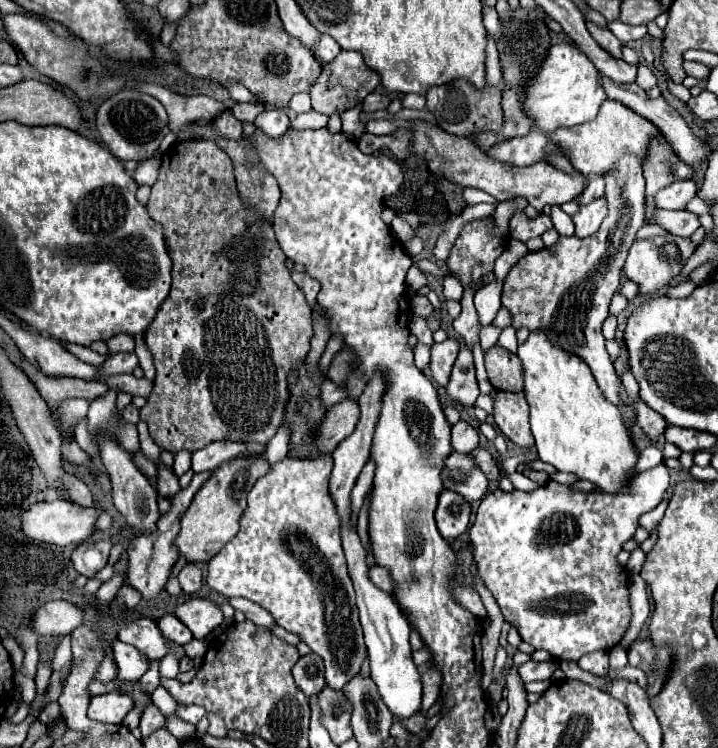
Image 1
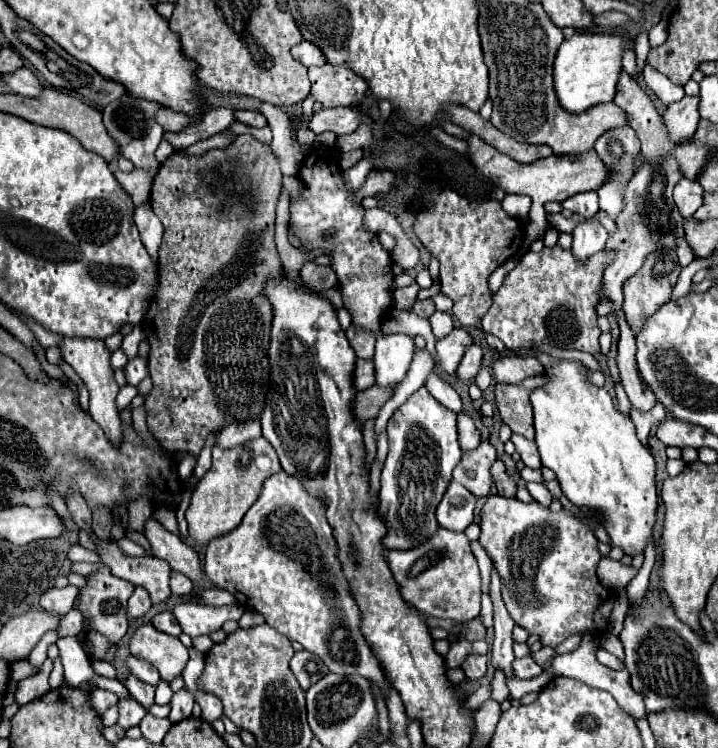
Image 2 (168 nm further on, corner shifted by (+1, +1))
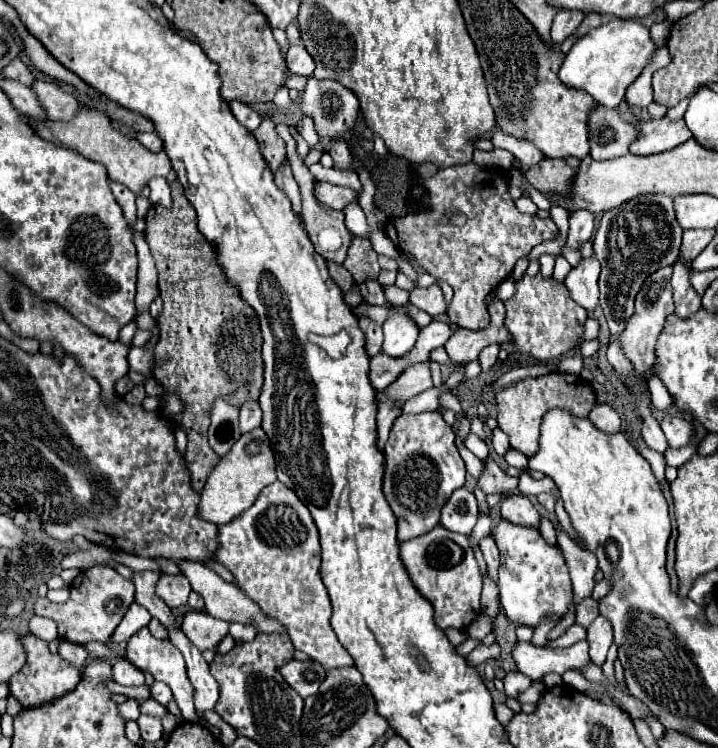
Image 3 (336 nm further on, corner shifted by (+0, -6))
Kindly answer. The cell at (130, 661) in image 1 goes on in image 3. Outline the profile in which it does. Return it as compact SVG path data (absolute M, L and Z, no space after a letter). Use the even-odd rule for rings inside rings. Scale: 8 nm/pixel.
M154 683L150 691L152 691L152 699L156 699L160 705L168 705L168 701L172 699L172 691L164 683Z

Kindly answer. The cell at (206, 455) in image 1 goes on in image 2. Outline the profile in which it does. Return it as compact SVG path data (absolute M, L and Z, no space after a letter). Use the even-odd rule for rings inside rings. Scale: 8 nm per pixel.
M249 420L245 424L231 424L217 434L215 446L229 450L233 446L241 446L243 442L249 442L259 436L261 436L261 422L259 420Z

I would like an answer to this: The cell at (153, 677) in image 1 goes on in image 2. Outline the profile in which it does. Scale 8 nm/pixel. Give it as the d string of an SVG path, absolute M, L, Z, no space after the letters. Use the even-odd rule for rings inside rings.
M129 694L127 698L121 698L121 702L119 702L119 718L117 718L117 724L123 730L127 730L131 726L137 726L143 720L145 714L147 714L145 708L141 704L137 704L137 700L133 700L133 696Z

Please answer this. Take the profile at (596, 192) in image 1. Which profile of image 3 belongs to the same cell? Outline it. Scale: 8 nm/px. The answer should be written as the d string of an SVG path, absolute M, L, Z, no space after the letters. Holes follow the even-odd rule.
M574 211L570 215L570 229L566 245L572 249L580 249L584 241L590 241L594 233L594 215L588 211Z

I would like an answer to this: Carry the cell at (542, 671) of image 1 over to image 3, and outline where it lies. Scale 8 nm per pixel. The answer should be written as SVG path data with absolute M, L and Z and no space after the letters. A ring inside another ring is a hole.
M518 671L508 673L504 677L504 693L506 693L506 697L518 697L522 691L526 691L530 687L530 683L532 681L526 675L518 673Z

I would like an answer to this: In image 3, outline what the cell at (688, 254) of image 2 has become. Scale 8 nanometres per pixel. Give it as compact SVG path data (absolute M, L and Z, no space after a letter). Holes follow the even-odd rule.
M681 262L673 265L671 285L674 293L674 315L686 319L702 307L698 293L688 281L688 269Z

